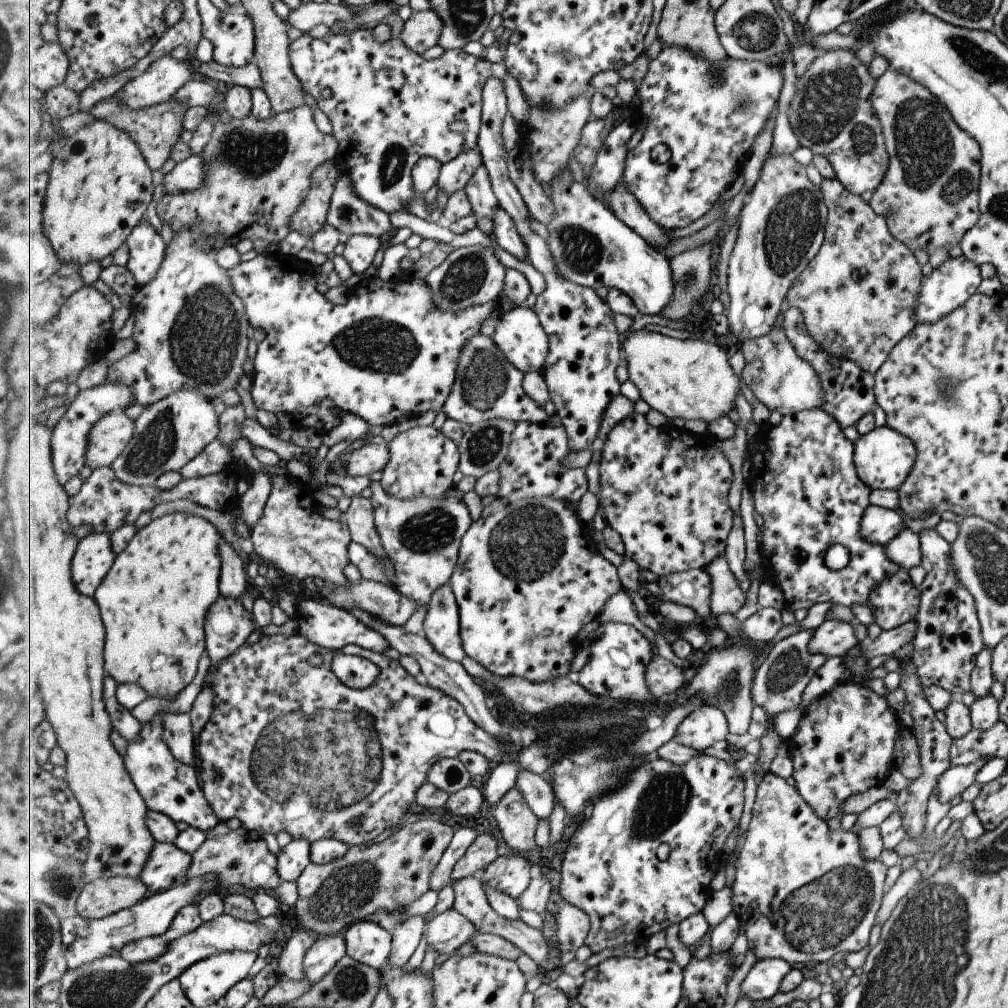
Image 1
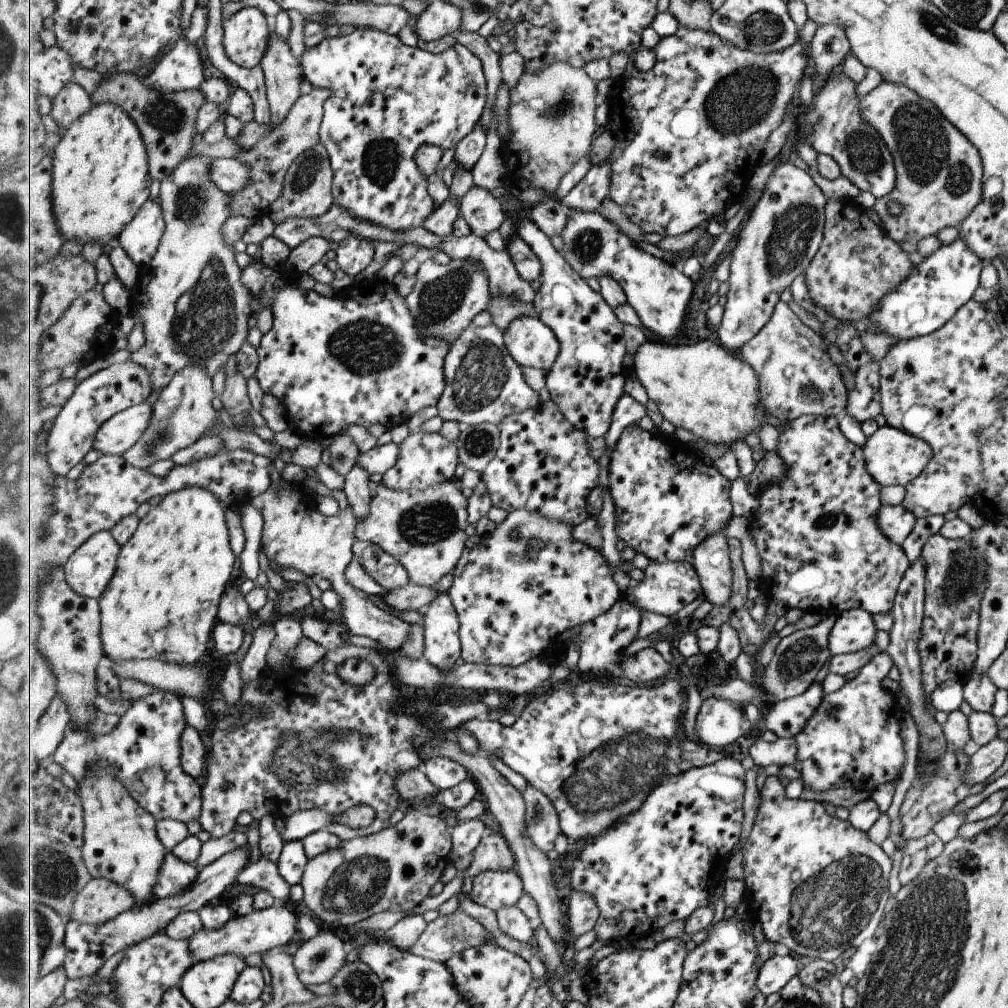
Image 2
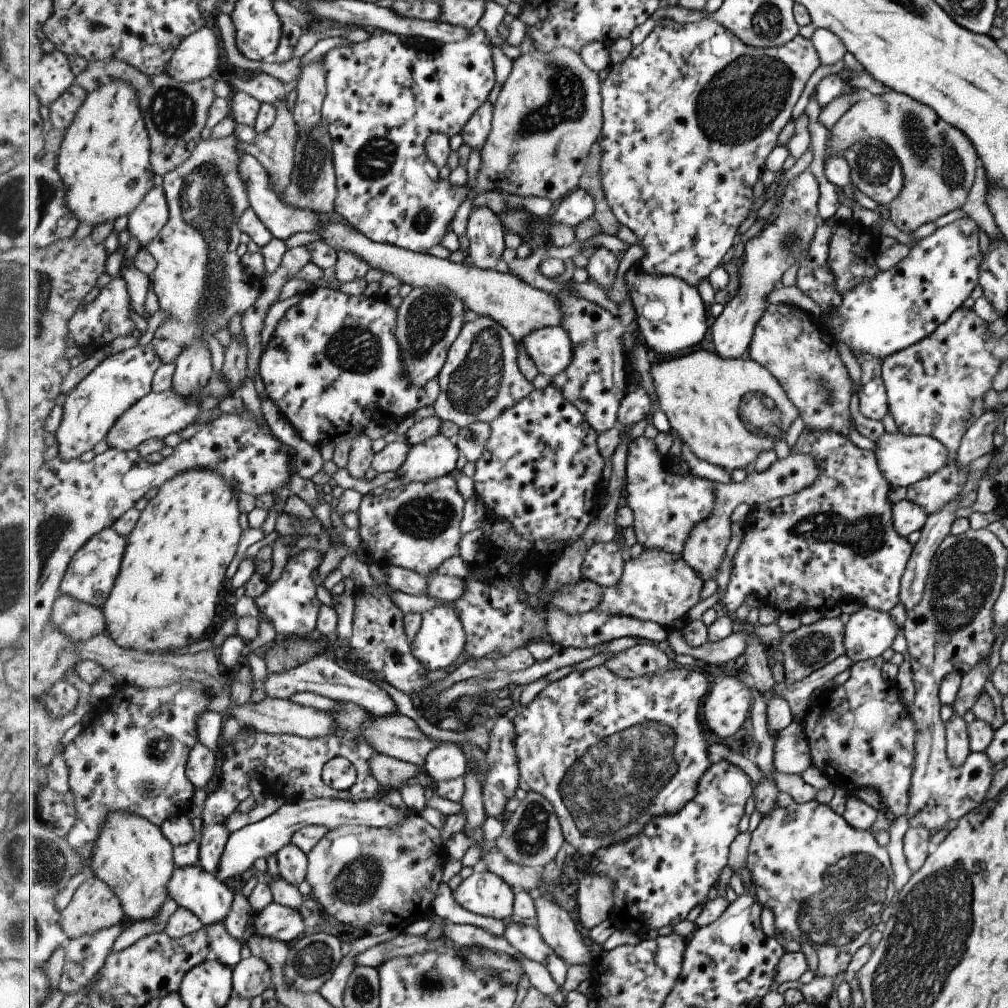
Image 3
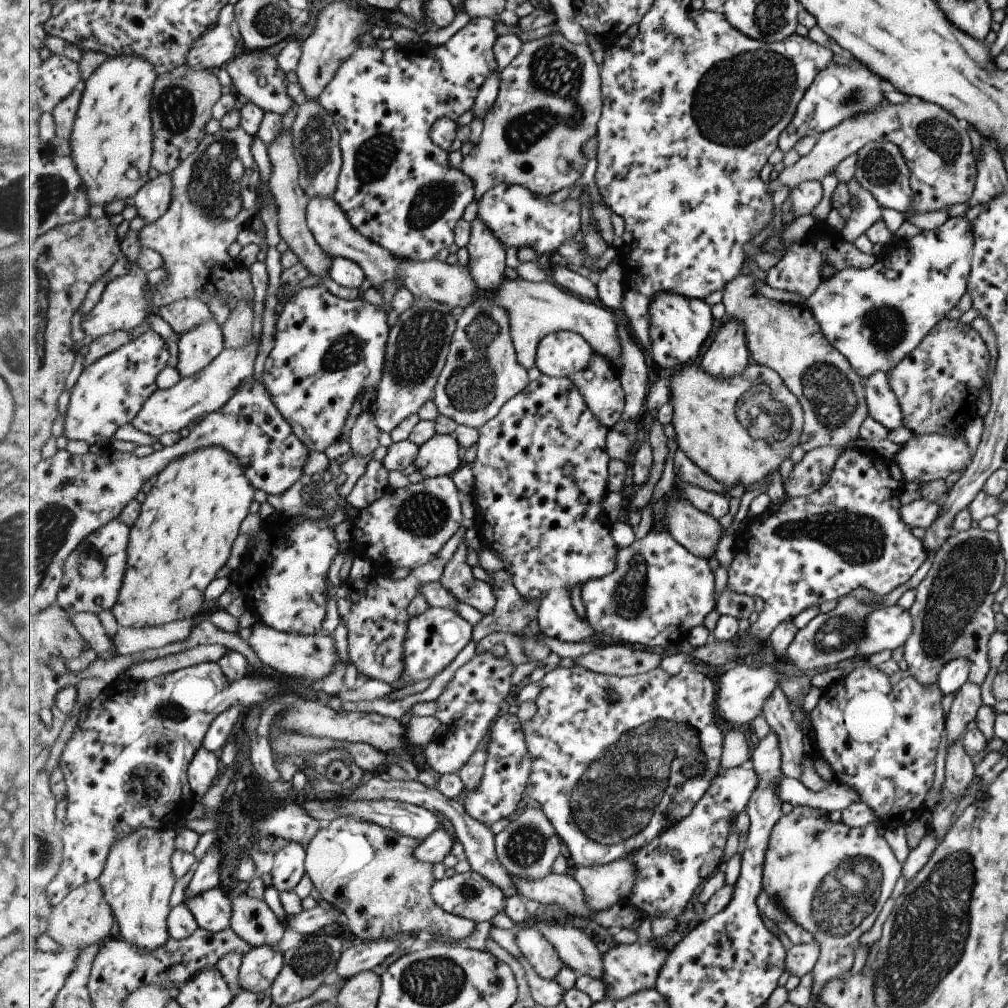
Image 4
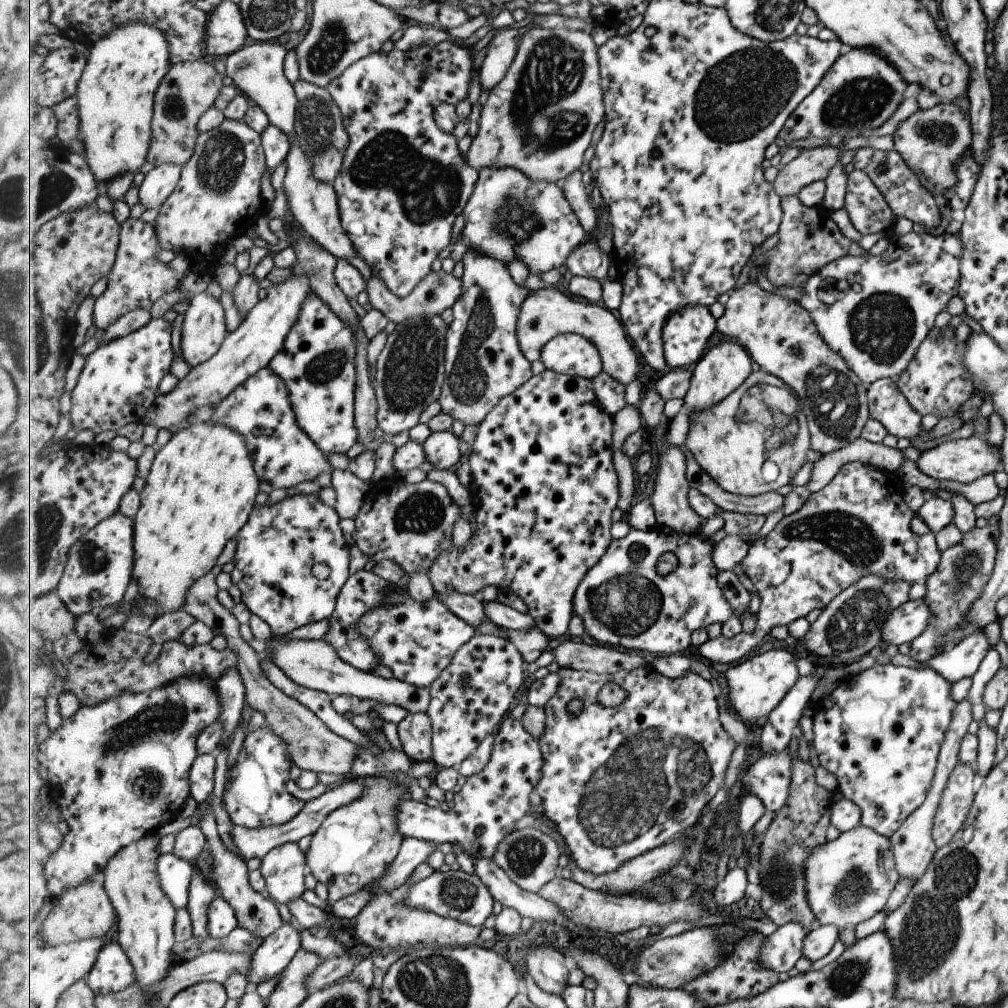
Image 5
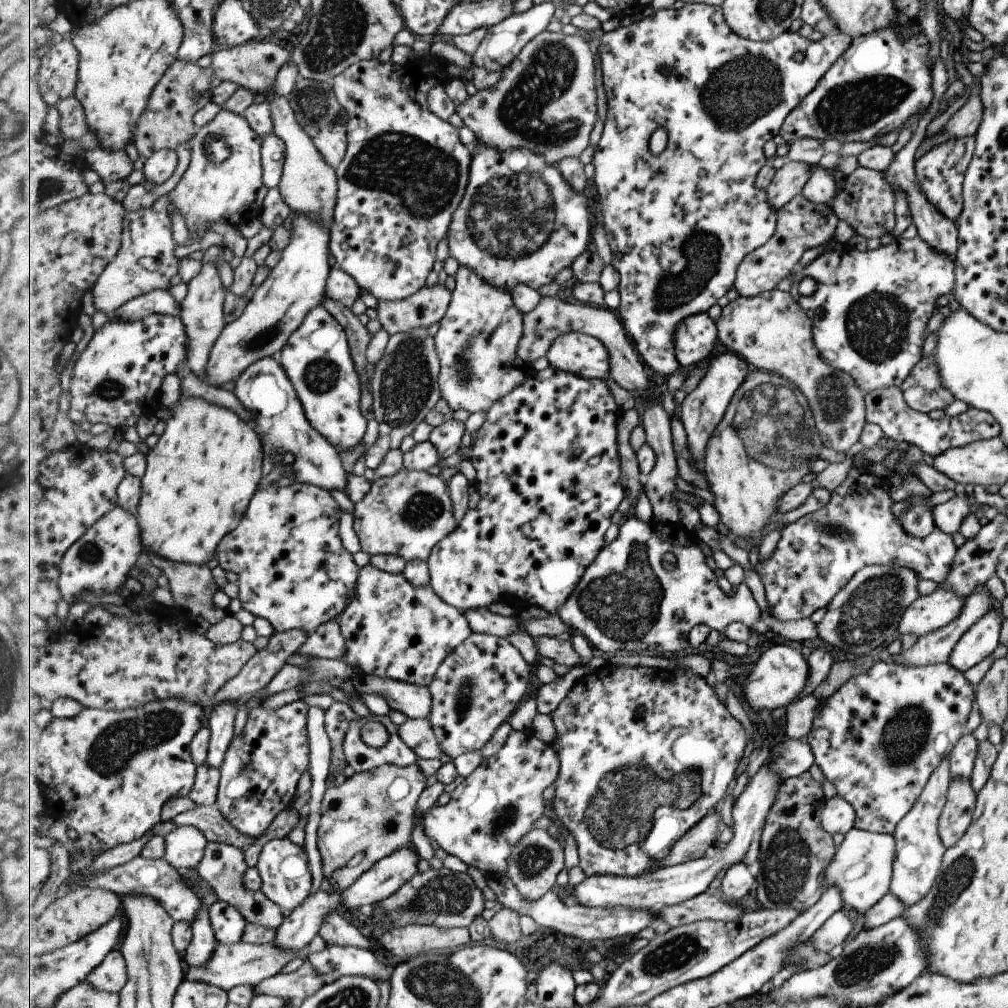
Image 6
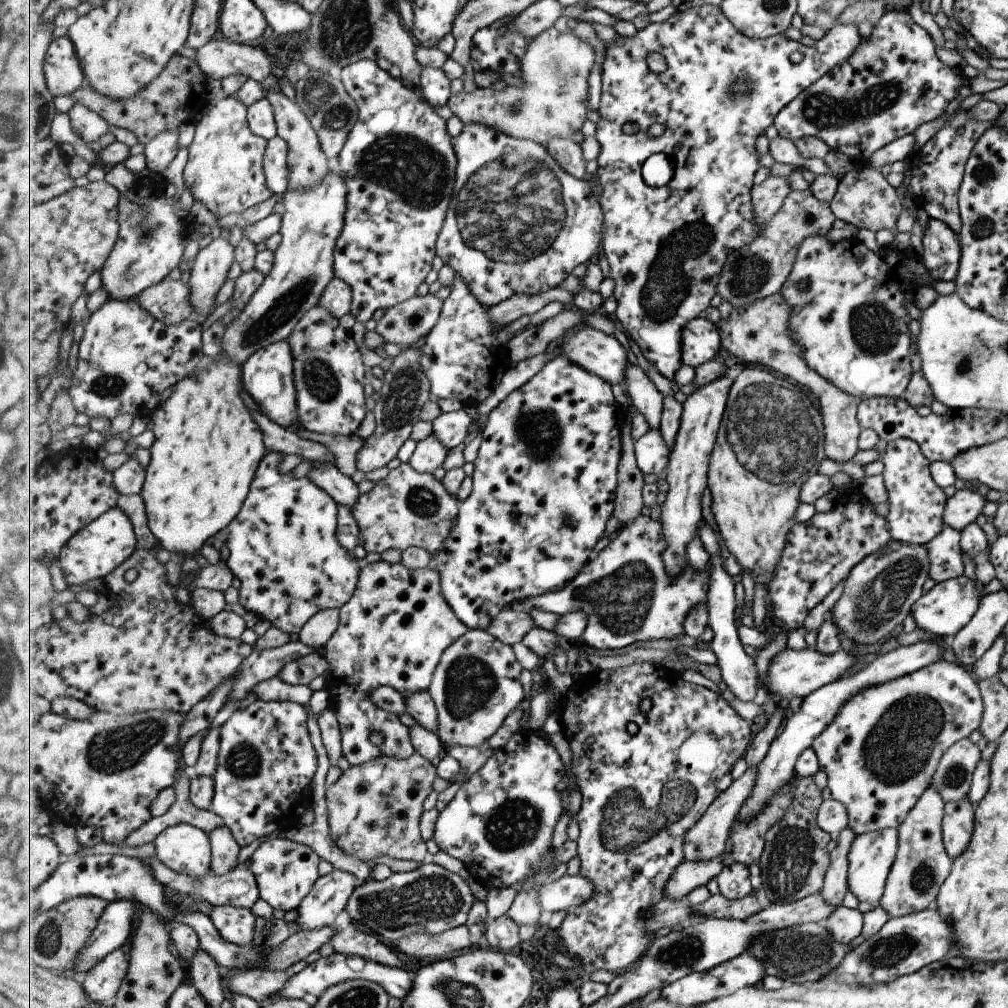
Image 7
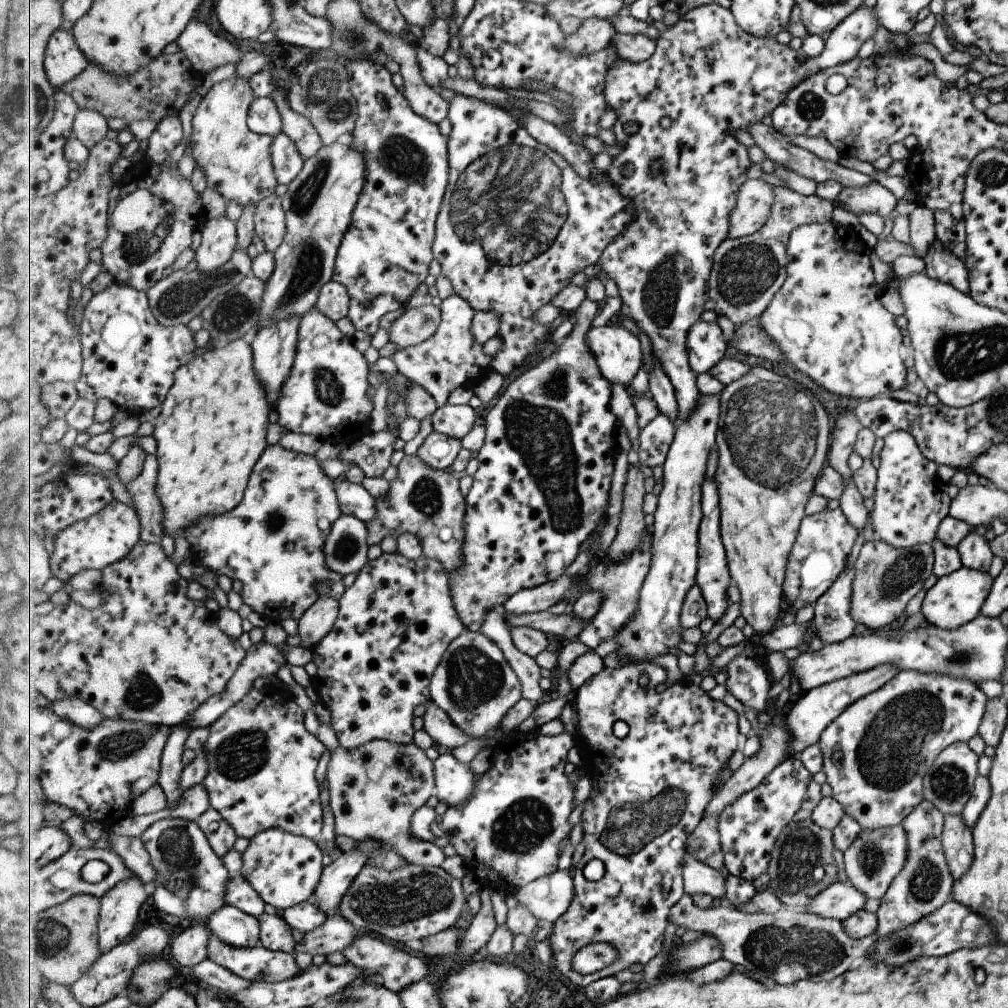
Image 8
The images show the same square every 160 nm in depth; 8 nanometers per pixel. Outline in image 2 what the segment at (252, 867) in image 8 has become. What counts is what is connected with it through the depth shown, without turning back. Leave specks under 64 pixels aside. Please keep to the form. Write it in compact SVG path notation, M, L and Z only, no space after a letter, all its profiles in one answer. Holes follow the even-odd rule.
M298 840L285 843L277 863L283 878L291 885L300 884L309 861L303 841Z

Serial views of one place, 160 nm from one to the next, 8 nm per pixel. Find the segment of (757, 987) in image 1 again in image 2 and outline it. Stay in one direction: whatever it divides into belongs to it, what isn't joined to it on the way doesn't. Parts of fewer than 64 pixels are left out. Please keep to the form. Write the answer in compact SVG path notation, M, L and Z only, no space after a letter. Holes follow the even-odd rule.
M789 954L773 955L760 968L758 987L764 996L771 996L773 992L780 993L790 978L797 973L796 959Z

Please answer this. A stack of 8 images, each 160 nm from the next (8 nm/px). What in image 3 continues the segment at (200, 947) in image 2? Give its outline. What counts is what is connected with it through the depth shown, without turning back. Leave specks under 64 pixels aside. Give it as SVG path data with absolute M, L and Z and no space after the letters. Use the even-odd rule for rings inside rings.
M273 901L261 913L255 915L253 930L273 940L291 942L301 937L305 932L305 926L310 924L304 914L298 909Z

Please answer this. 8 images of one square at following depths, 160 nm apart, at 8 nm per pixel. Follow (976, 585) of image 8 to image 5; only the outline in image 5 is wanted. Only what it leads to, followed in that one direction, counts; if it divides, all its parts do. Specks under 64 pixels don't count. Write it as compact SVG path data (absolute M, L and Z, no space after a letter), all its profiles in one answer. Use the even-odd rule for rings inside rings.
M921 599L907 600L888 614L880 628L882 646L911 642L927 626L930 612Z

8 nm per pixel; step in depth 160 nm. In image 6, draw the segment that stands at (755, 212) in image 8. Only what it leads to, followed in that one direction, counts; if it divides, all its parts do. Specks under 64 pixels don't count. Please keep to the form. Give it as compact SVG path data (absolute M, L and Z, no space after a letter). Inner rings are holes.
M786 160L765 188L769 202L777 210L785 206L791 198L800 194L810 174L810 166L807 163Z

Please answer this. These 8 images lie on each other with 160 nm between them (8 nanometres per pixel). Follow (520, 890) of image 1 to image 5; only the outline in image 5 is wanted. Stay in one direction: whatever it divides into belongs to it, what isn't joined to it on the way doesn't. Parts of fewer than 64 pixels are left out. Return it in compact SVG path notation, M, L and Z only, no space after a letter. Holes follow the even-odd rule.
M435 871L431 876L417 882L408 890L406 903L408 907L425 909L444 917L480 927L493 914L494 895L486 883L477 874L466 874L463 871Z

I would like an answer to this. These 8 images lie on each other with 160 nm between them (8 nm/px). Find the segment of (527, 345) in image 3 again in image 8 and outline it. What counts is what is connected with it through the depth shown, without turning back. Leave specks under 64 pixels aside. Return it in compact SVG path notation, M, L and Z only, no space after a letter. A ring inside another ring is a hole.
M613 325L591 328L586 338L603 376L613 385L629 388L643 367L643 344L639 338Z

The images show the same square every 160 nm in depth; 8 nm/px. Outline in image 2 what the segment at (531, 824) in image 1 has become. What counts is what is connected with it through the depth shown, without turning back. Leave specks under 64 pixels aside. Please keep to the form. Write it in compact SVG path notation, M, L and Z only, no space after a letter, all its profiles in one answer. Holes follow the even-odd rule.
M443 738L430 741L420 749L420 753L426 760L439 756L448 757L468 768L471 778L478 782L480 790L486 796L488 808L496 818L496 825L500 828L500 834L505 837L514 852L517 871L522 876L525 893L530 894L539 905L541 924L547 927L549 934L555 940L565 940L563 934L567 934L567 931L563 928L562 900L557 896L557 888L555 888L555 882L553 882L551 860L546 852L541 850L527 834L527 805L521 792L505 776L501 775L501 772L493 766L493 762L487 754L482 753L481 756L467 754L456 740Z

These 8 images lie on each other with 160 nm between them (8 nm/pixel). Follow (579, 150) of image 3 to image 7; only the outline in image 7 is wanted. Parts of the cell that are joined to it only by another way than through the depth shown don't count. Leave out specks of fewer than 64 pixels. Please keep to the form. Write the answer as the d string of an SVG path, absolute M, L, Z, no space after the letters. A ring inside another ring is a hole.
M553 27L534 38L522 58L521 74L517 75L522 77L521 87L506 85L501 90L478 87L472 93L462 91L451 95L448 106L466 125L477 123L513 138L535 141L547 147L554 139L573 138L573 134L579 132L587 122L589 76L595 65L595 50L587 42L579 40L573 32L561 33Z

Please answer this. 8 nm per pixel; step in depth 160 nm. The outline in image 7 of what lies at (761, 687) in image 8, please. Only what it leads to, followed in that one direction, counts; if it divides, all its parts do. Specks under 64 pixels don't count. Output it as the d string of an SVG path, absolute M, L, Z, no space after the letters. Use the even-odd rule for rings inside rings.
M707 524L699 530L699 538L703 542L705 550L709 552L709 566L710 572L710 592L708 597L708 611L710 614L710 625L714 630L715 636L713 642L709 645L718 656L722 678L724 684L727 686L727 691L730 691L739 700L748 701L755 700L759 687L761 686L761 679L759 672L757 672L757 664L755 664L754 656L747 654L743 643L741 642L738 627L735 626L737 622L737 598L735 598L735 580L731 578L729 572L723 566L723 558L721 558L721 544L717 534L713 532L713 528L709 528Z

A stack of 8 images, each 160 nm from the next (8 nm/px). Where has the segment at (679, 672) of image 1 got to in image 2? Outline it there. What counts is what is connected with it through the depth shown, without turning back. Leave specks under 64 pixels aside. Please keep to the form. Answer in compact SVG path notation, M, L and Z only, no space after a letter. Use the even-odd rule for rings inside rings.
M655 648L642 649L631 655L623 664L625 676L639 686L647 686L669 674L671 663L667 662Z

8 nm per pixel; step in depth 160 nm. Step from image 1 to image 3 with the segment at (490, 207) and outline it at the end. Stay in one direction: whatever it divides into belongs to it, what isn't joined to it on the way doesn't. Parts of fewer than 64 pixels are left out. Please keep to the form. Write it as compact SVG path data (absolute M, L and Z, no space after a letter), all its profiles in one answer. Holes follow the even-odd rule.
M477 207L469 214L466 235L470 240L469 256L475 266L493 269L505 250L502 218L489 207Z

